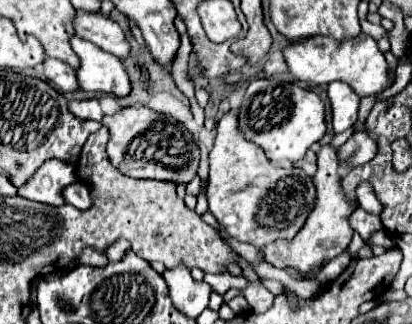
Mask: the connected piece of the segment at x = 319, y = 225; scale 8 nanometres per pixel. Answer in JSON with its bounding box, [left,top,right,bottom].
[262,145,356,273]

